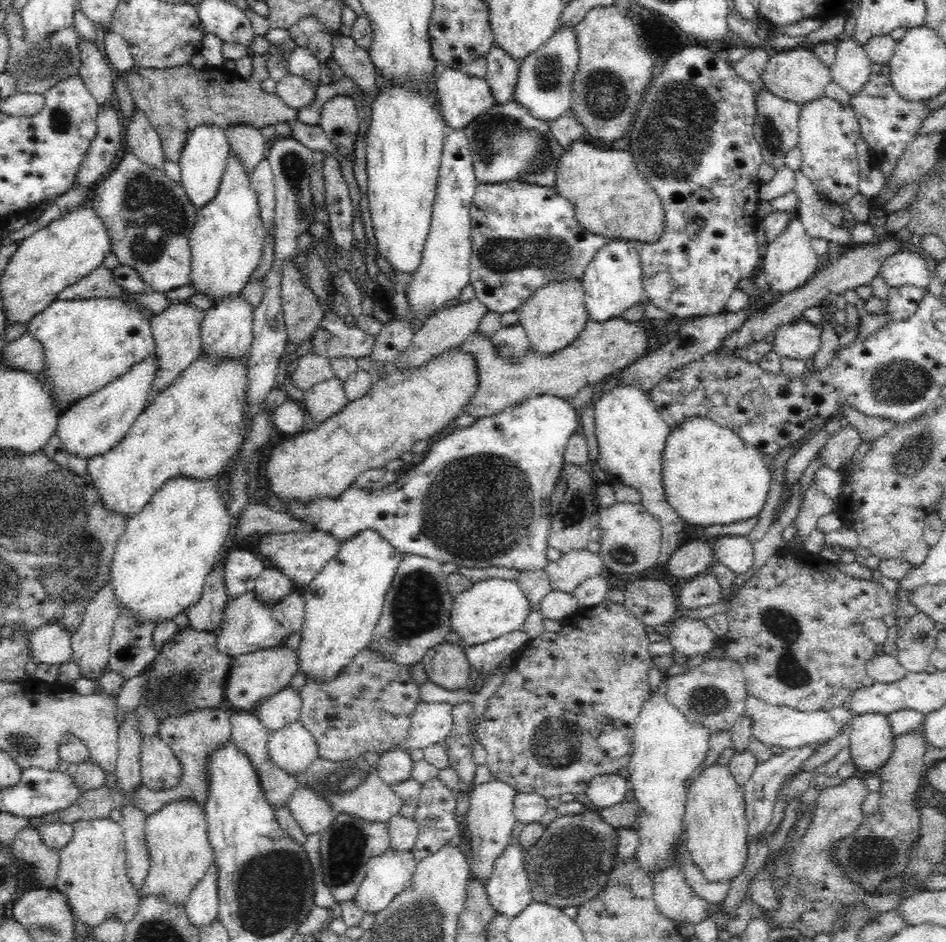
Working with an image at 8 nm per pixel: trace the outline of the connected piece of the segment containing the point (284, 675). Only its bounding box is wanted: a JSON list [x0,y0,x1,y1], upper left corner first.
[225,642,298,711]

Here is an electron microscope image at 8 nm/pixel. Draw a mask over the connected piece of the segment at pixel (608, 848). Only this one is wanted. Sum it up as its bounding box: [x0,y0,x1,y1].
[525,810,618,909]

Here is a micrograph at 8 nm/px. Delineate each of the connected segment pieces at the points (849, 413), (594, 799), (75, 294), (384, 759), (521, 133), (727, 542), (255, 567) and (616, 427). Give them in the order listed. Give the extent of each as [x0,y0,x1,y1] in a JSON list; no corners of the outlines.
[[840,402,901,441],[585,775,629,810],[55,265,127,300],[376,748,414,785],[463,101,566,186],[709,535,754,574],[224,547,266,599],[593,384,685,562]]

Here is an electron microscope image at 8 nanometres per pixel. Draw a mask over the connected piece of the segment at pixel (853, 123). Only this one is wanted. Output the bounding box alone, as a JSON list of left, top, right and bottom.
[796,95,860,203]

